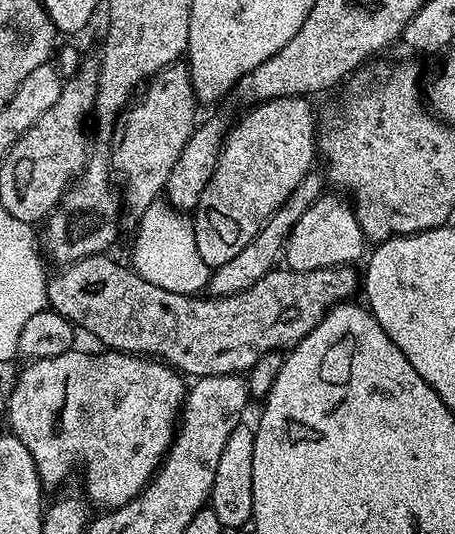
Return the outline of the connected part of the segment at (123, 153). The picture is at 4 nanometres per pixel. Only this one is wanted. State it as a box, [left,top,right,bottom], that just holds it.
[110,62,198,218]

